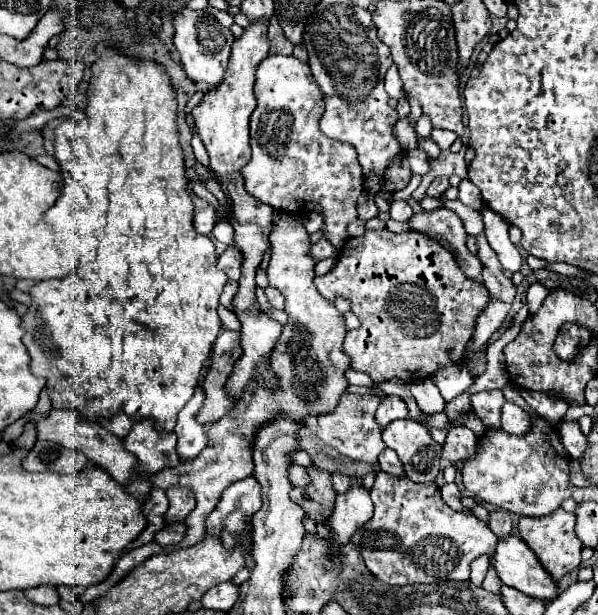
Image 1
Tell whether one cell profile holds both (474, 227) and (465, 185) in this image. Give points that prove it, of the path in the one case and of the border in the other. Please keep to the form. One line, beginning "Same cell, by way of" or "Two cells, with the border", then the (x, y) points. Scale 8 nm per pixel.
Two cells, with the border (457, 199), (461, 201), (464, 205), (468, 206), (469, 208), (482, 212)

